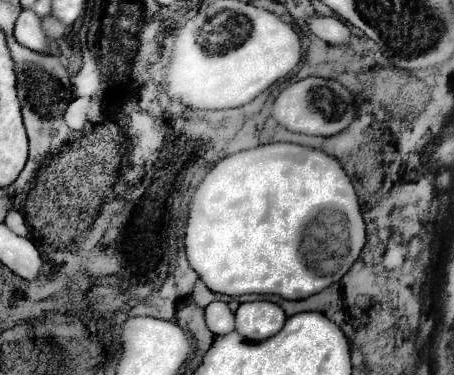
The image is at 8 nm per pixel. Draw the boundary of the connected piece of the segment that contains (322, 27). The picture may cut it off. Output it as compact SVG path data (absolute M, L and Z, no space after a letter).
M313 16L307 20L311 32L325 40L331 46L343 46L351 40L351 30L347 24L343 24L337 18L325 18L325 16Z

